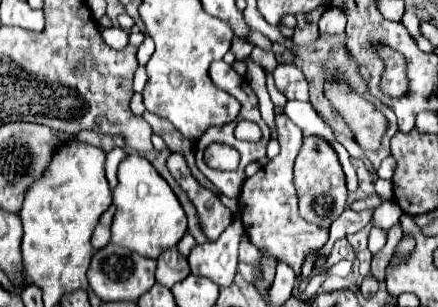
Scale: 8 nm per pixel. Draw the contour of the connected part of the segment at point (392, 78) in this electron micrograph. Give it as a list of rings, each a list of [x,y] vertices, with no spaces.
[[[374,44],[378,58],[384,64],[384,72],[382,72],[382,92],[388,98],[400,98],[406,90],[408,90],[408,78],[406,78],[406,58],[404,54],[382,46],[382,44]]]

